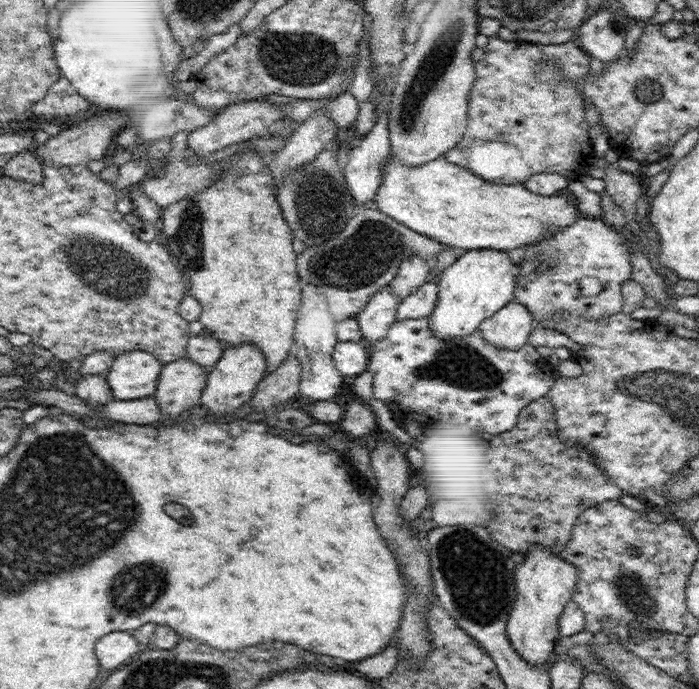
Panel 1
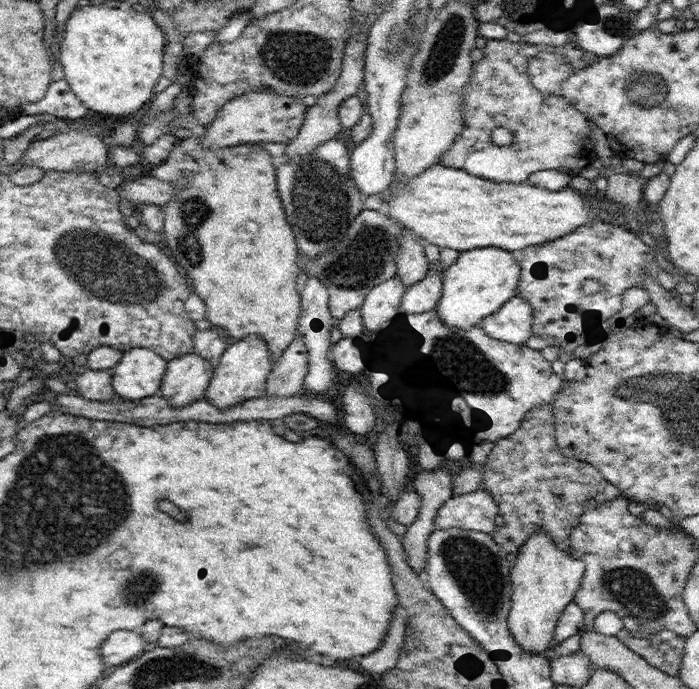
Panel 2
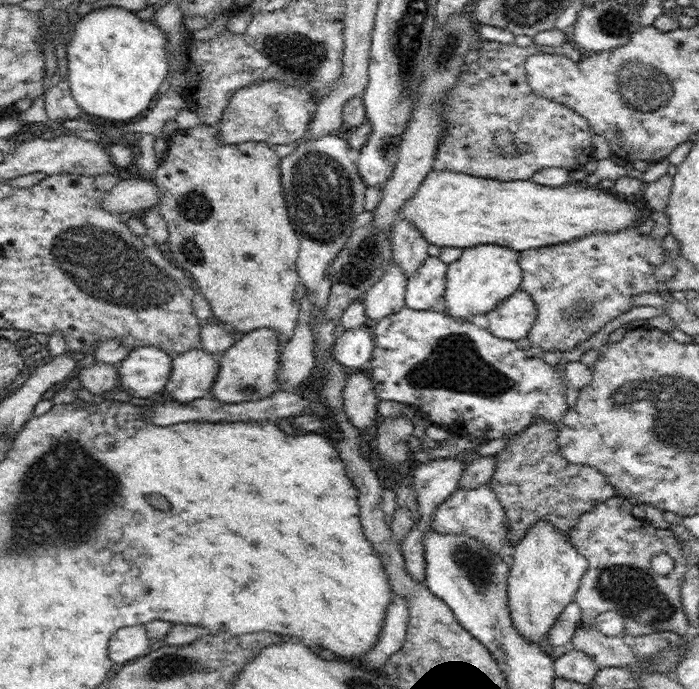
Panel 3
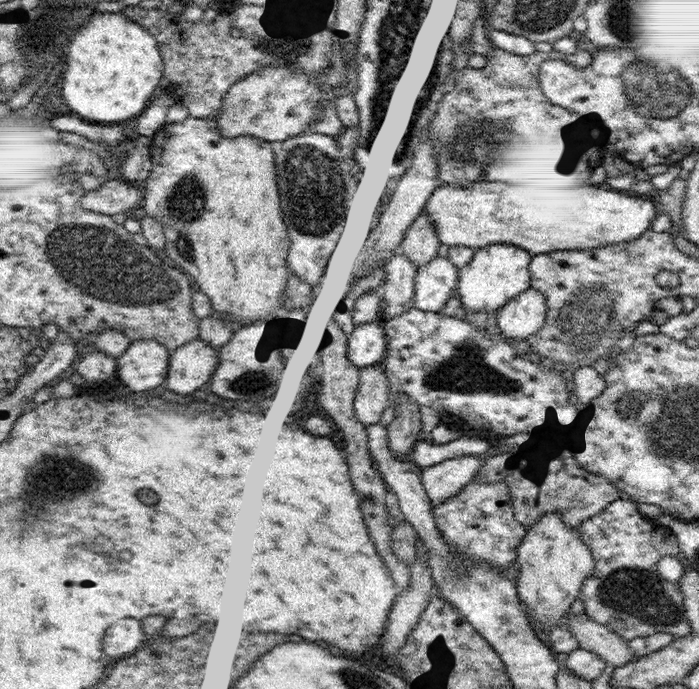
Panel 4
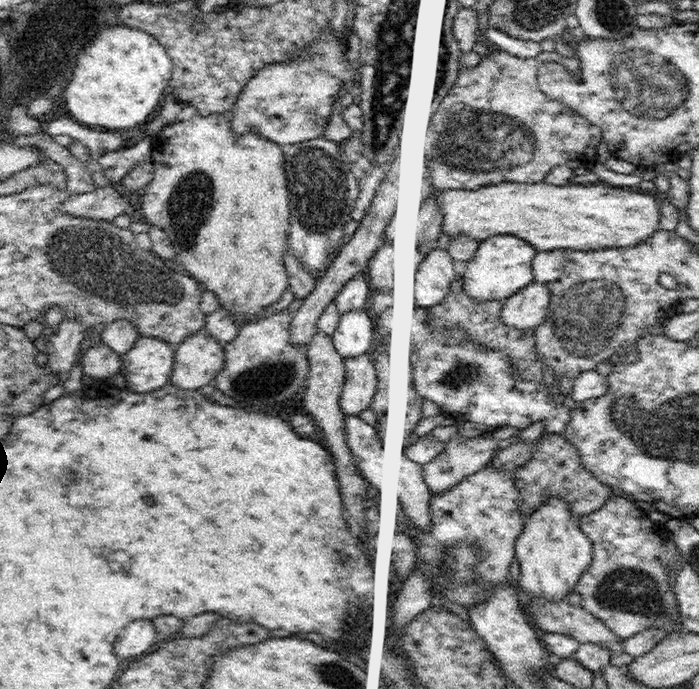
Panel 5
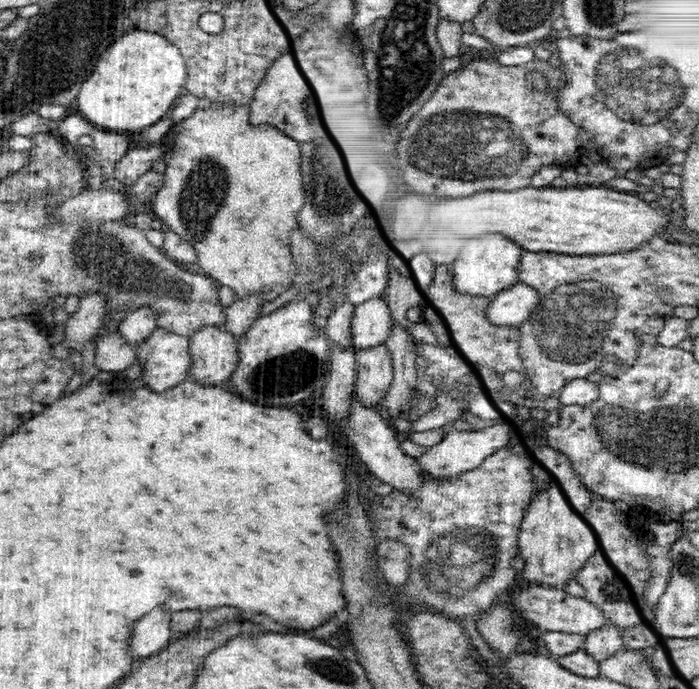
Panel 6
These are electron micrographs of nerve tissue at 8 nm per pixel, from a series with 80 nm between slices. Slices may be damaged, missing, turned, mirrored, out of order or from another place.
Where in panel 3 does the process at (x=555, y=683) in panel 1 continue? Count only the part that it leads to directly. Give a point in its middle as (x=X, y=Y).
(x=576, y=666)

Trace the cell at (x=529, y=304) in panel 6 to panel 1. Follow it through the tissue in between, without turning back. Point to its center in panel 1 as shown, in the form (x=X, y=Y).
(x=511, y=329)

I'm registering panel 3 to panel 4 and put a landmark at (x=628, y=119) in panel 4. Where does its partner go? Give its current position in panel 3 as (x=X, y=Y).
(x=616, y=115)

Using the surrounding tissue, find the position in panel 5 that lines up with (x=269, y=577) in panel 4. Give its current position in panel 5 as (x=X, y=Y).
(x=255, y=574)

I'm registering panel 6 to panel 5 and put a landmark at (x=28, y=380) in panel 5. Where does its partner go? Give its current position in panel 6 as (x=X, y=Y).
(x=38, y=379)

